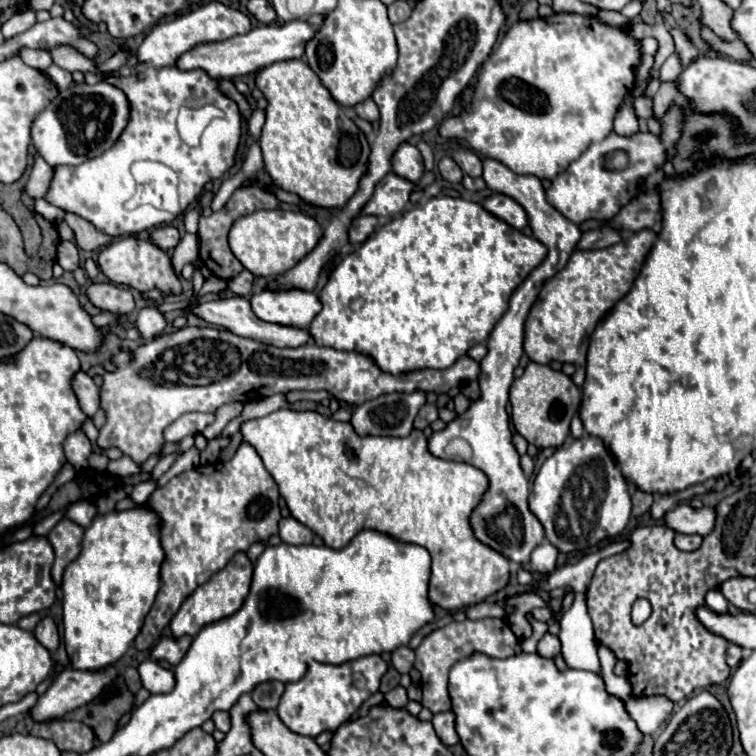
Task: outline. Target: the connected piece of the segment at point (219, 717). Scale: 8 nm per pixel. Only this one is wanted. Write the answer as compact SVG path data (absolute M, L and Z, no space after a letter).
M217 711L213 714L213 720L216 724L215 728L222 731L223 733L227 733L231 728L231 718L229 712L225 711Z

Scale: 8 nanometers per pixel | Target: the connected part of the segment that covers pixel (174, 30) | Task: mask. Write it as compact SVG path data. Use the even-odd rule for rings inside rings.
M208 1L202 7L198 7L196 11L190 11L182 17L172 19L172 21L162 21L162 23L154 25L154 29L148 33L148 37L142 41L142 45L136 51L138 69L144 69L144 67L172 67L174 61L178 59L178 55L182 55L184 51L190 51L198 43L224 41L224 39L230 39L238 33L248 33L250 29L252 29L252 21L246 13L242 13L240 9L228 7L220 1Z

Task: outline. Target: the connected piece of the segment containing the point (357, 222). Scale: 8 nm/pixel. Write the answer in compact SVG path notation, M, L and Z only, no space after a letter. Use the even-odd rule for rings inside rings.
M372 215L354 219L352 225L350 225L350 229L348 229L348 241L350 241L352 245L360 245L360 243L364 243L364 241L374 233L376 225L378 225L378 219L372 217Z

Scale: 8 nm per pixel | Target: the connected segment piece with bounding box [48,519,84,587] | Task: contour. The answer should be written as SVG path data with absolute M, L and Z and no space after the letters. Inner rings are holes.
M62 519L50 533L48 533L48 541L54 547L56 553L56 561L52 565L52 579L54 583L60 587L62 585L62 573L66 569L66 565L70 561L74 561L80 553L80 539L82 539L84 529L70 521L70 519Z

